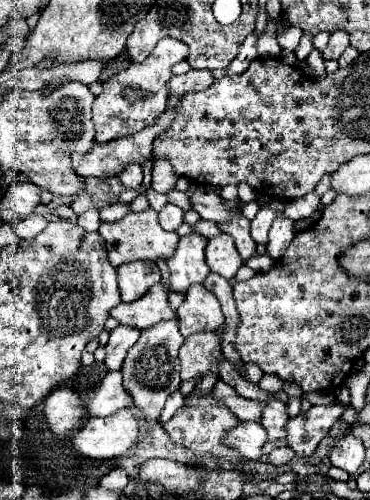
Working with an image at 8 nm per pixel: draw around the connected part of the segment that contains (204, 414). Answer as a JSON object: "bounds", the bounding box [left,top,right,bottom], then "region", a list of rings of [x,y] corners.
{"bounds":[163,394,241,462],"region":[[[207,394],[207,396],[201,398],[201,400],[193,400],[189,408],[177,410],[175,416],[173,416],[167,424],[163,424],[163,428],[169,432],[169,436],[173,438],[173,442],[179,444],[179,446],[187,446],[187,448],[195,450],[197,454],[209,452],[209,454],[213,454],[213,456],[223,456],[223,458],[235,462],[235,460],[241,460],[241,456],[239,456],[235,450],[225,448],[225,446],[221,444],[221,438],[223,438],[223,434],[225,434],[227,430],[231,430],[238,422],[235,415],[229,412],[224,404],[215,402],[215,400],[211,398],[211,394]]]}

